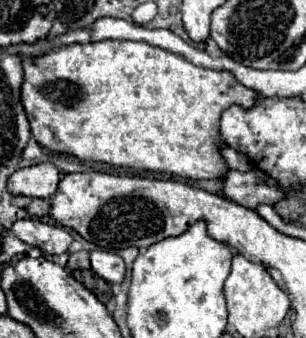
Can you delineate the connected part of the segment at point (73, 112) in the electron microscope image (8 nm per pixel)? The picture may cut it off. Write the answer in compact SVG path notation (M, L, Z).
M100 40L96 44L70 44L64 48L56 48L40 58L36 62L24 62L24 84L22 84L22 104L26 110L26 116L30 120L32 136L34 140L44 146L50 152L66 152L74 154L80 160L96 160L96 162L106 162L132 168L140 171L160 172L182 178L192 178L192 180L222 180L228 174L228 164L224 156L220 154L220 148L226 146L226 142L220 136L220 114L230 108L230 106L242 106L242 108L252 108L260 102L262 96L256 96L252 88L244 88L232 76L232 72L224 70L212 70L212 68L202 68L192 64L190 60L184 60L184 56L176 56L174 52L168 52L164 48L156 48L148 42L132 42L132 40Z

